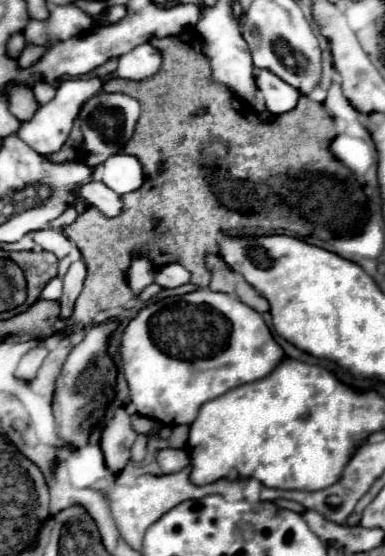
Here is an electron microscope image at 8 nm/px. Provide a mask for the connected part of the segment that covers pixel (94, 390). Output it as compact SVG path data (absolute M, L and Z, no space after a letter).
M107 321L99 323L89 329L87 339L89 341L103 341L99 347L95 345L95 355L89 359L89 363L77 373L61 373L57 383L55 383L55 393L53 393L53 415L55 415L55 427L57 427L57 437L65 443L69 449L79 449L87 445L91 431L103 421L109 403L115 397L115 387L117 387L117 365L107 353L109 339L117 331L121 321Z

